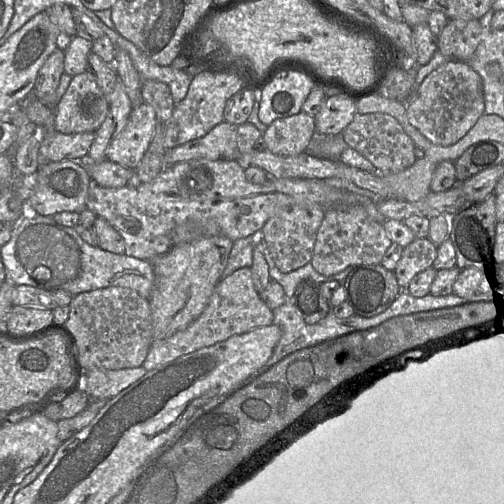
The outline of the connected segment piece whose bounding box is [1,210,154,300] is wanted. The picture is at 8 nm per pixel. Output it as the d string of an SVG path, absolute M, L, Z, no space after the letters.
M28 210L17 224L11 226L12 236L3 245L1 256L6 279L15 286L27 285L48 292L66 291L72 296L107 287L124 287L137 292L147 300L149 299L154 284L154 273L150 261L140 260L126 254L114 254L98 246L90 246L81 239L75 228L62 226L53 217L28 213Z

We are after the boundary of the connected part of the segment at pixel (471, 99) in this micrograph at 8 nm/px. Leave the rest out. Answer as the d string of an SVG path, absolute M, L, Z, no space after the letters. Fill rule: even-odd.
M448 60L430 72L414 91L406 103L406 115L409 122L429 141L436 145L455 144L474 126L484 114L485 100L481 76L466 61Z

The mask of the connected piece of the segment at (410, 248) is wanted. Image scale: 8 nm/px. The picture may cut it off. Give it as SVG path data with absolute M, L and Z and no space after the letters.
M428 237L416 238L405 246L394 270L399 285L403 289L406 289L418 273L433 265L436 255L437 245Z

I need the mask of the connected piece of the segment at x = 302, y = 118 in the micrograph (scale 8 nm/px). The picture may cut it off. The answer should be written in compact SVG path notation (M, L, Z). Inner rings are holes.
M301 111L273 121L262 137L269 152L295 156L305 151L315 130L315 117Z

